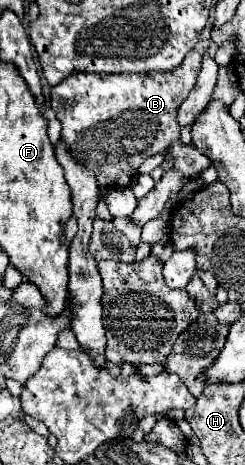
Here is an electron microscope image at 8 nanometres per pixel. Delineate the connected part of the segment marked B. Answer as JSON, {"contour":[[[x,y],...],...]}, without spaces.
{"contour":[[[192,50],[186,54],[176,70],[150,72],[150,74],[74,74],[64,82],[56,84],[50,92],[50,106],[62,124],[62,140],[68,142],[72,156],[96,174],[96,180],[104,188],[126,188],[132,182],[136,168],[150,156],[168,149],[166,162],[182,170],[186,178],[196,178],[210,166],[194,144],[183,144],[180,140],[180,126],[176,122],[176,112],[188,92],[194,88],[200,72],[202,56]]]}

